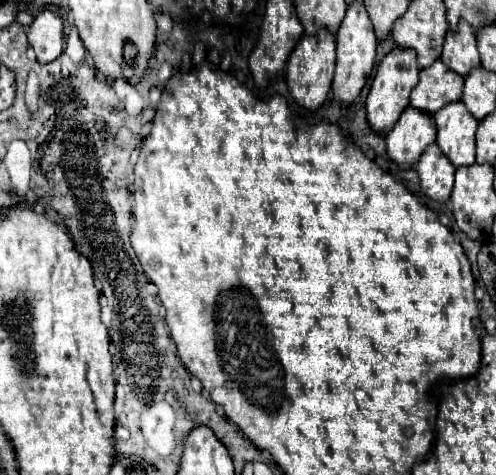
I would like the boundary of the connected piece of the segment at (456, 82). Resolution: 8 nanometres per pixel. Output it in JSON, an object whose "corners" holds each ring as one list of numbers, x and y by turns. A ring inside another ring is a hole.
{"corners":[[438,58,428,68,420,70,420,82,412,90,410,104,418,110,434,114,448,102,456,102,462,96,464,78,454,70,448,70]]}

